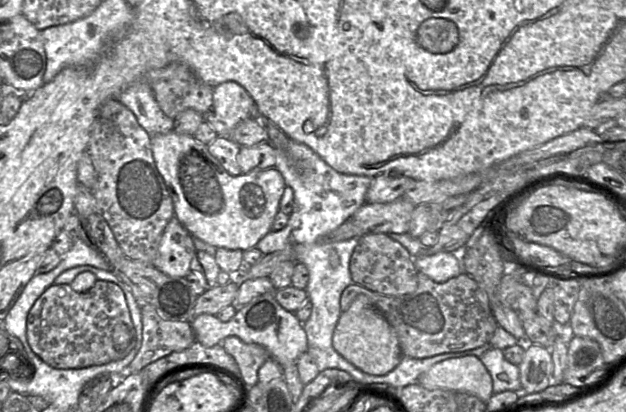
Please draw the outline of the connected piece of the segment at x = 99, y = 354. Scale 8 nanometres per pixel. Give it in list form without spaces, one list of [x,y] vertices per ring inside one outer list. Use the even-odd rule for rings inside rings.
[[[97,280],[96,283],[87,291],[78,293],[72,290],[70,285],[51,285],[35,301],[27,316],[26,326],[27,342],[32,351],[45,363],[57,369],[77,369],[93,365],[103,365],[112,361],[124,358],[136,344],[136,333],[131,320],[130,312],[123,291],[119,286],[112,282]]]

